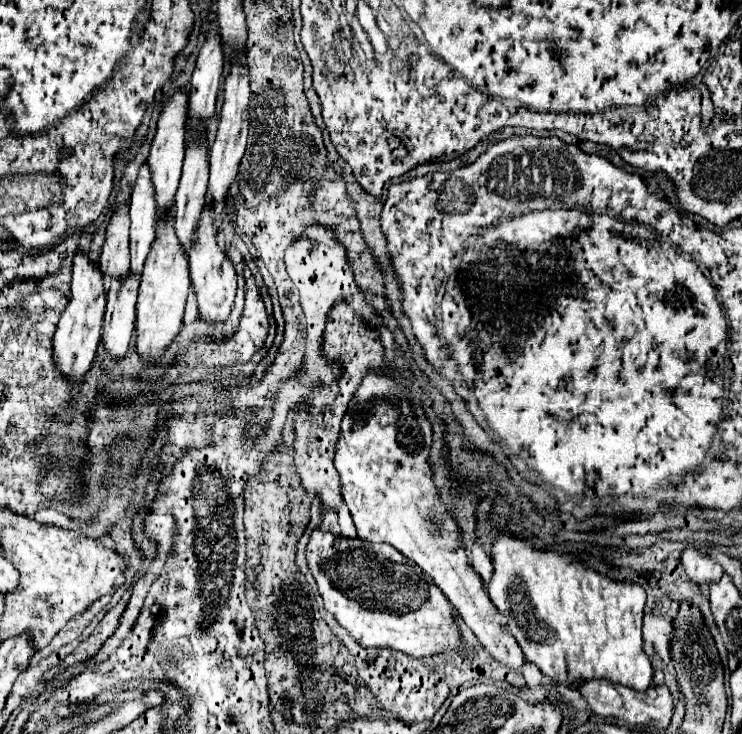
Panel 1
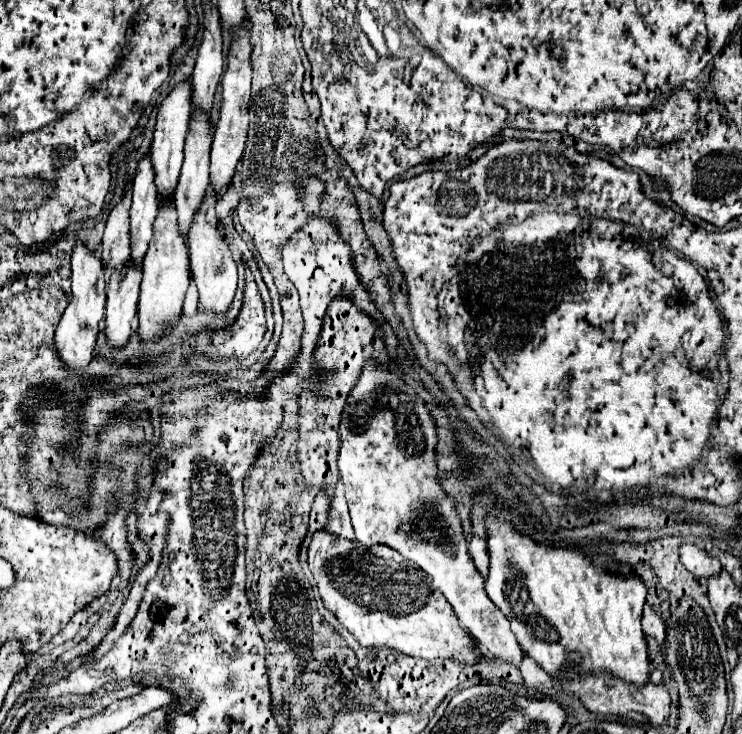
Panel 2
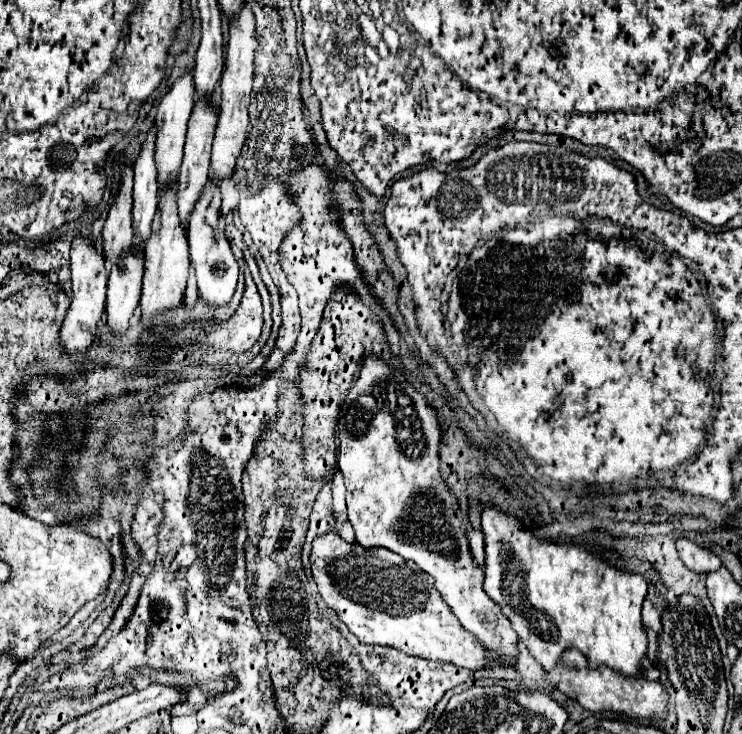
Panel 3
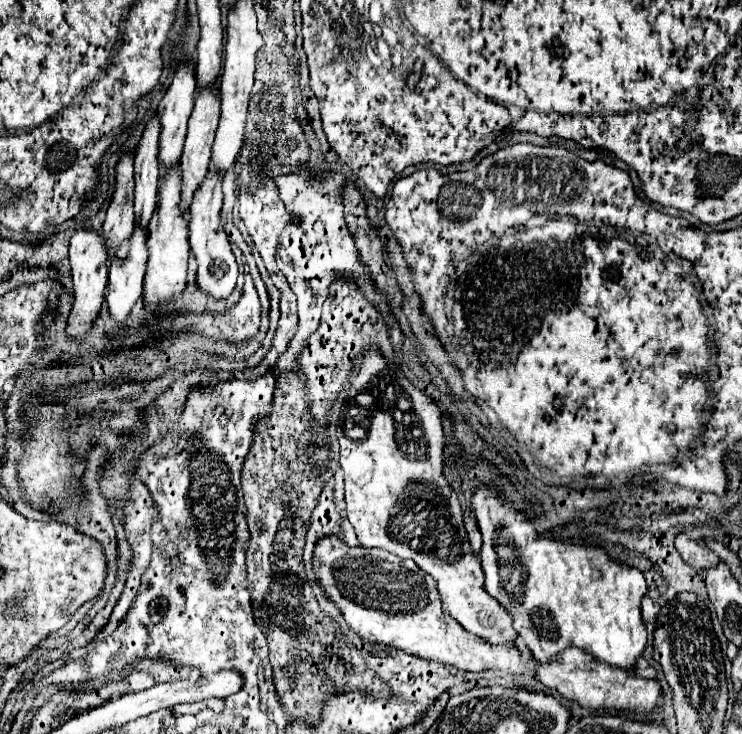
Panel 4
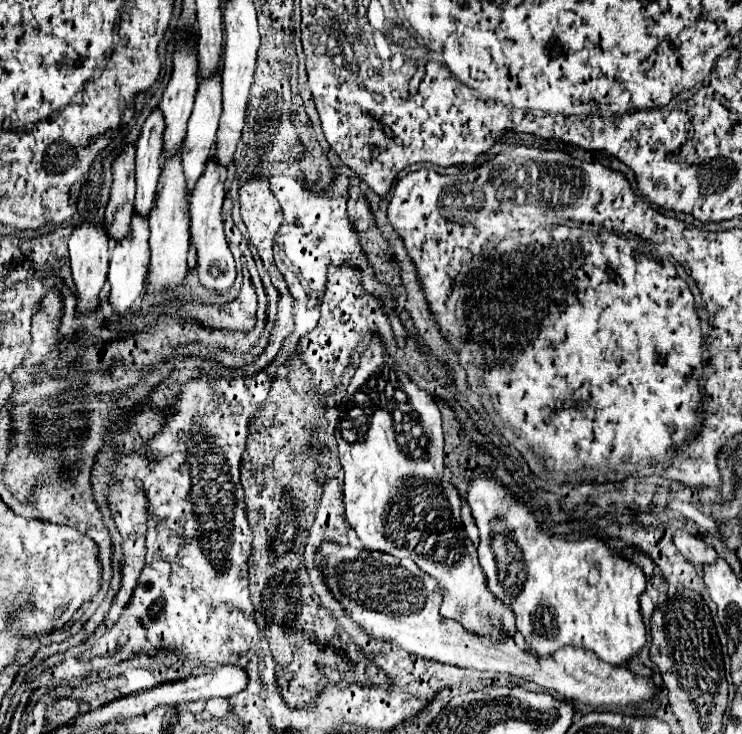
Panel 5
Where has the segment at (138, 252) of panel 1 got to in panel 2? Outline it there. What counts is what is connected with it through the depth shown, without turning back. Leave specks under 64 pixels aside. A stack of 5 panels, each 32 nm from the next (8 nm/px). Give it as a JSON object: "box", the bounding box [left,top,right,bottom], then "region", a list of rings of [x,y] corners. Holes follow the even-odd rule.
{"box":[130,156,158,268],"region":[[[146,156],[136,170],[132,184],[132,208],[130,208],[130,236],[132,236],[132,262],[136,268],[148,252],[152,240],[152,224],[158,212],[158,198],[154,186],[154,170],[150,158]]]}

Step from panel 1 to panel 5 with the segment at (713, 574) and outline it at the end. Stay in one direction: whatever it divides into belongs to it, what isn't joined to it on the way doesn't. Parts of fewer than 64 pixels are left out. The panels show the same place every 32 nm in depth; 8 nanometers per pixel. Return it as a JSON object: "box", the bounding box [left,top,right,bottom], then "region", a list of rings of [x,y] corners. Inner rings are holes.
{"box":[674,530,718,566],"region":[[[678,530],[674,534],[674,544],[678,548],[678,552],[694,566],[704,566],[704,564],[712,564],[716,562],[718,554],[714,552],[714,548],[710,548],[702,538],[696,538],[692,534],[688,534],[686,530]]]}

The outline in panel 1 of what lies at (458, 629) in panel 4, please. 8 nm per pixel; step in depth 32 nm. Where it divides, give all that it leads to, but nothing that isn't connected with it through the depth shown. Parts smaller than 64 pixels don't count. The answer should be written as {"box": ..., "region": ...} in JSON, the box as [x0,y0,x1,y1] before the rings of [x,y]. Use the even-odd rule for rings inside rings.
{"box":[306,528,460,658],"region":[[[314,528],[306,560],[324,598],[324,608],[360,646],[394,648],[418,658],[458,646],[460,636],[446,596],[426,572],[390,544],[368,544]]]}

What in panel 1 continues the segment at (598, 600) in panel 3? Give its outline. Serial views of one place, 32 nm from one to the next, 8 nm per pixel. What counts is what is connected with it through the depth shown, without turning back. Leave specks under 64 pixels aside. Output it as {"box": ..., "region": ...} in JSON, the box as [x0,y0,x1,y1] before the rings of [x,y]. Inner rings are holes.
{"box":[488,536,654,692],"region":[[[498,536],[492,548],[494,578],[488,584],[488,596],[506,618],[506,630],[516,638],[528,662],[532,662],[554,684],[580,686],[584,682],[606,678],[614,684],[644,692],[652,686],[654,670],[642,650],[642,616],[646,592],[640,584],[612,582],[606,576],[582,568],[578,560],[566,554],[534,550],[528,542]]]}

